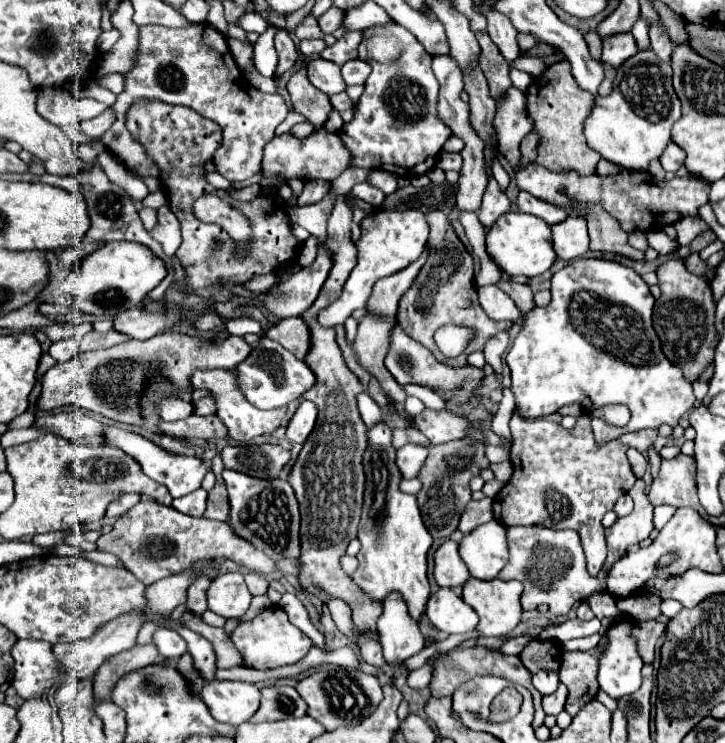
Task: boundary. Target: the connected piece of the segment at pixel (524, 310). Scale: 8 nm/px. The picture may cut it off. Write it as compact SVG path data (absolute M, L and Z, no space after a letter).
M503 273L503 281L499 283L499 287L515 301L515 305L519 307L521 315L527 315L529 311L535 309L535 301L533 301L533 293L529 285L521 285L521 283L513 283L509 281L509 277Z

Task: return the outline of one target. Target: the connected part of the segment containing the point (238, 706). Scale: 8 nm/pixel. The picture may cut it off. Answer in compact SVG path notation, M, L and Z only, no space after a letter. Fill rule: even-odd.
M207 681L201 699L217 721L237 727L259 707L259 689L243 681Z

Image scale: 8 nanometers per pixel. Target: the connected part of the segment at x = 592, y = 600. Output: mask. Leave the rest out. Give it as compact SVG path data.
M609 593L593 595L593 597L587 598L586 602L589 604L591 609L593 609L593 613L595 613L597 617L605 615L605 617L609 617L609 619L617 619L617 607L615 607L613 597L611 597Z

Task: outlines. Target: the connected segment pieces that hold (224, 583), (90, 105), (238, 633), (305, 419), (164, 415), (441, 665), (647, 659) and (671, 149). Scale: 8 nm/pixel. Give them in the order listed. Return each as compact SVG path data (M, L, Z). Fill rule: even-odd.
M223 573L211 581L207 599L211 611L229 619L229 617L241 617L246 613L252 595L241 573Z
M81 99L81 121L83 119L91 119L91 117L97 117L105 111L107 107L95 99Z
M281 607L265 609L255 619L241 623L231 633L231 641L241 651L245 663L253 669L275 669L275 667L283 667L283 665L293 665L293 663L301 661L307 655L309 647L313 645L311 639L289 621L287 613Z
M301 401L299 409L295 411L287 425L287 439L291 443L303 443L309 437L311 429L315 427L315 419L317 419L315 405L311 401Z
M163 399L159 405L159 415L165 421L177 421L177 419L185 419L193 413L193 405L191 403L183 403L179 399Z
M473 645L473 647L455 647L443 655L439 655L433 663L433 671L431 671L431 683L429 683L429 689L431 689L431 695L433 697L445 697L445 695L453 695L453 691L457 689L459 683L465 683L477 675L497 675L497 677L505 677L513 683L519 683L523 685L531 695L533 695L533 705L535 705L535 719L533 719L533 725L539 727L543 725L543 719L545 719L545 713L541 709L541 693L533 687L531 683L531 673L525 669L525 665L521 663L521 659L517 655L503 655L499 653L497 649L489 649L489 647L479 647L479 645Z
M643 621L643 623L633 625L633 637L637 641L637 651L639 651L645 665L653 663L655 643L659 637L663 637L663 633L665 633L665 623Z
M671 141L671 143L665 147L665 151L661 153L659 161L661 161L661 165L663 165L665 171L677 171L677 169L683 165L683 161L685 161L685 153L683 153L683 149L681 149L679 145L675 145L675 143Z

